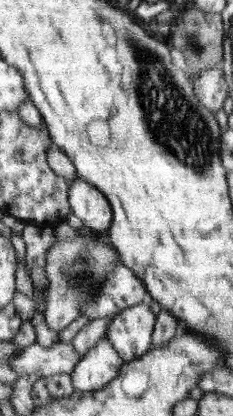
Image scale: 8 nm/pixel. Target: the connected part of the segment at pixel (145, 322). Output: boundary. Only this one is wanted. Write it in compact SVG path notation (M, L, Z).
M147 297L143 303L123 310L107 327L111 343L127 363L144 356L152 347L158 316L149 301Z

